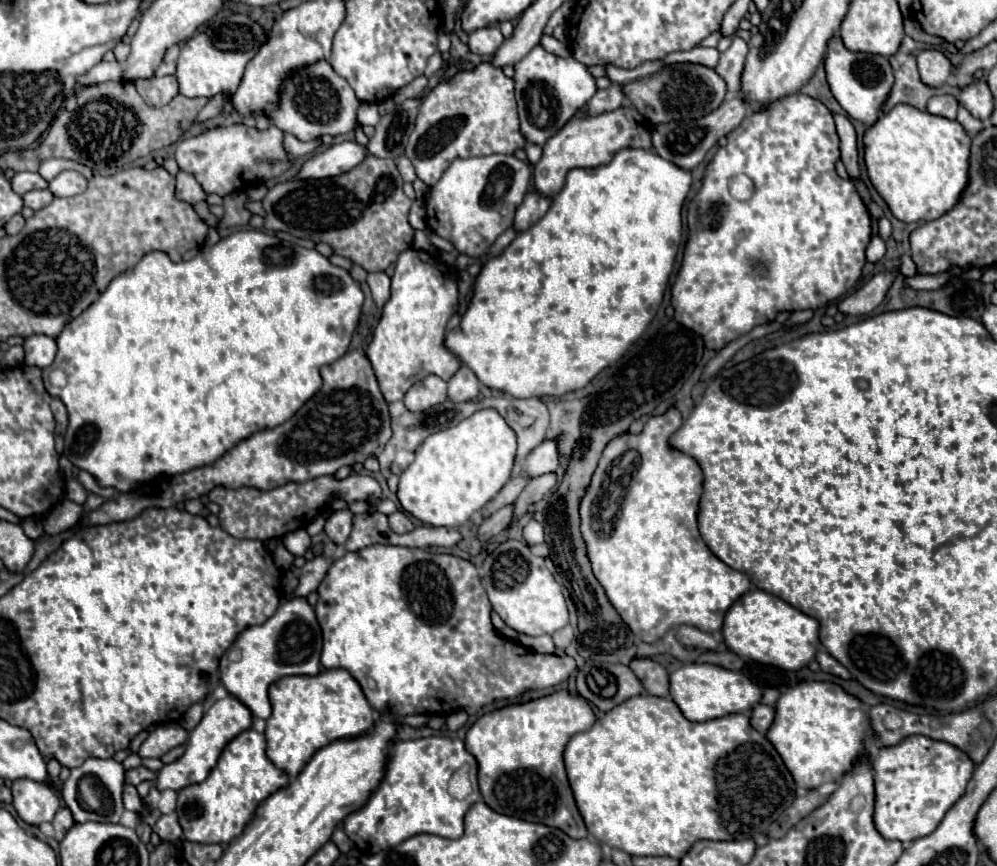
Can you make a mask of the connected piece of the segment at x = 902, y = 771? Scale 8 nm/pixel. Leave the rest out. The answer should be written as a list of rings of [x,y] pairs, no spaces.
[[[910,736],[902,744],[882,748],[874,760],[876,808],[874,824],[886,840],[912,842],[932,834],[944,814],[964,796],[974,762],[966,752],[926,736]]]

